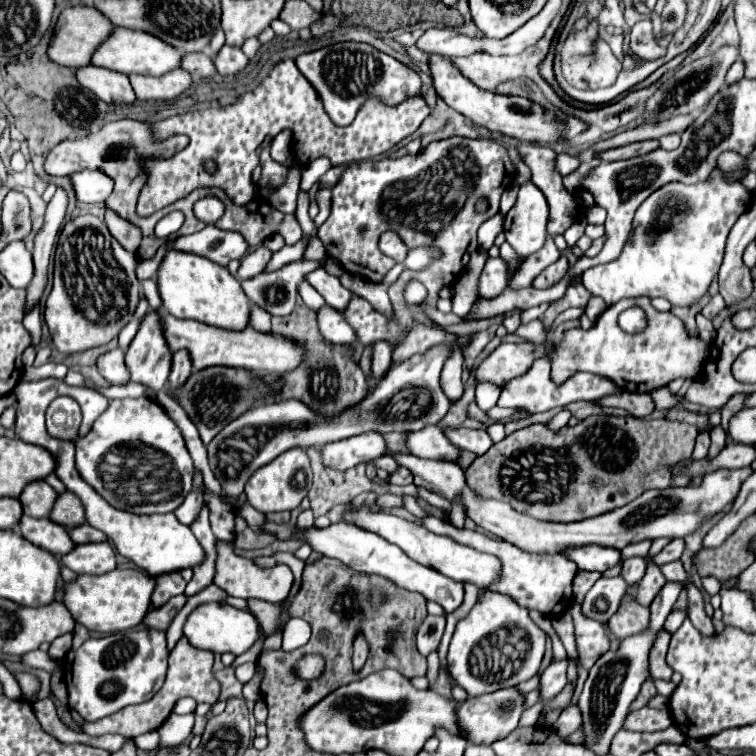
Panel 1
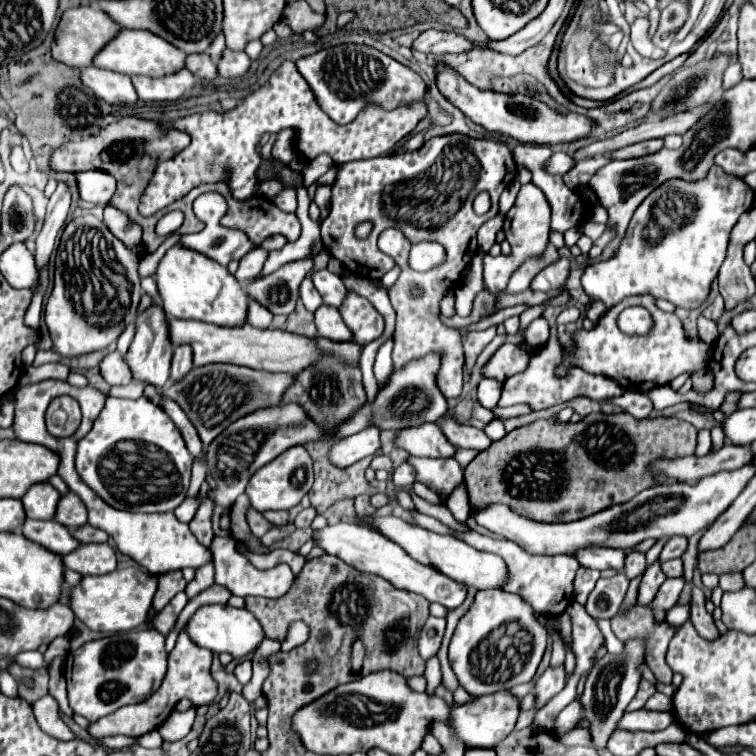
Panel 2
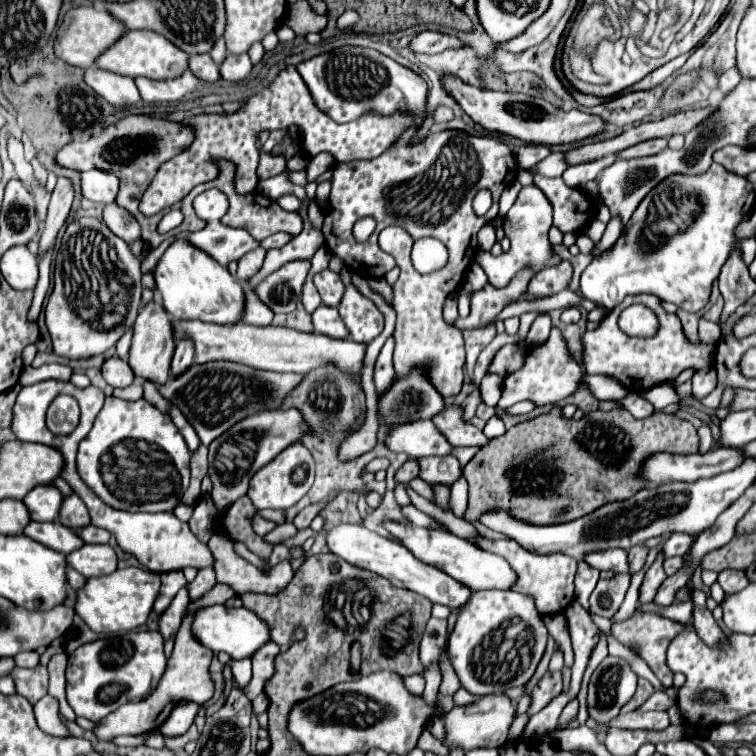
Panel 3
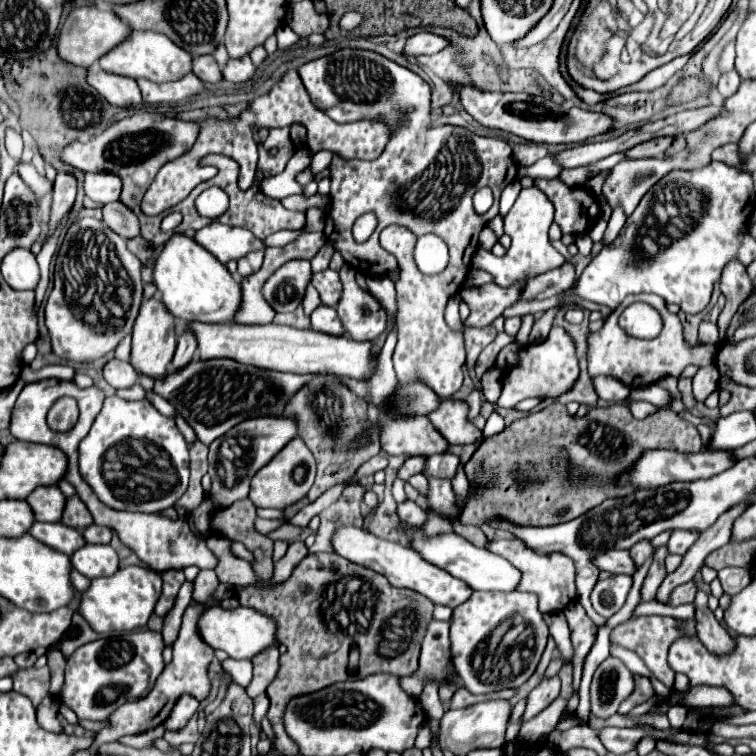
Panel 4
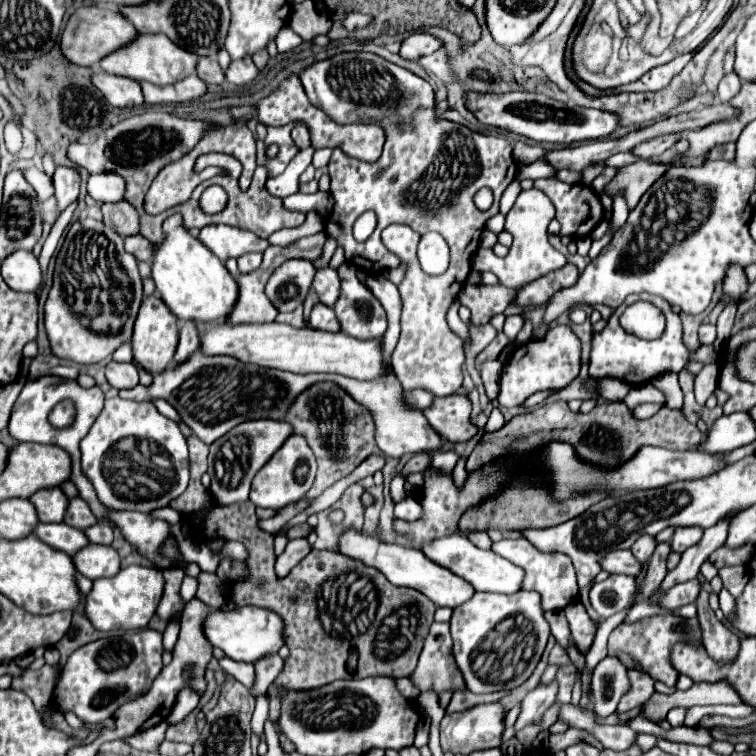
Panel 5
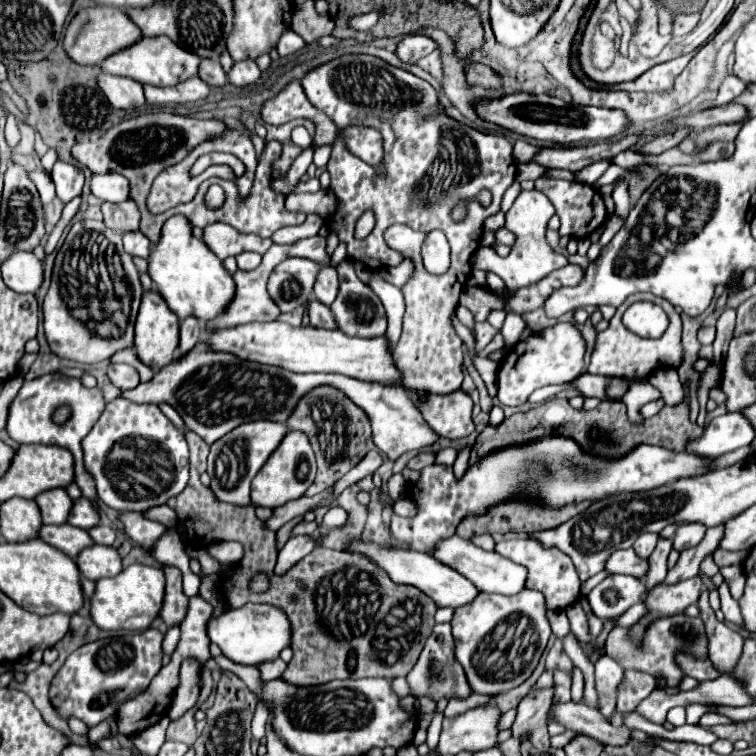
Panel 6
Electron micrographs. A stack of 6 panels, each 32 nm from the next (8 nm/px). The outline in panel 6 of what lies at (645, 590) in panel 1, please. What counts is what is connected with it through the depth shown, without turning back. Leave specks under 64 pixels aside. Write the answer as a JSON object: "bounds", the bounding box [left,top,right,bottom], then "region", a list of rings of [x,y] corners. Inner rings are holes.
{"bounds":[644,540,672,592],"region":[[[658,540],[656,550],[654,550],[652,556],[648,558],[650,568],[648,568],[648,574],[644,576],[646,592],[650,592],[654,586],[658,586],[658,584],[664,582],[664,576],[666,576],[666,572],[668,572],[668,568],[666,568],[666,558],[668,558],[670,550],[672,550],[672,542],[670,542],[670,540]]]}

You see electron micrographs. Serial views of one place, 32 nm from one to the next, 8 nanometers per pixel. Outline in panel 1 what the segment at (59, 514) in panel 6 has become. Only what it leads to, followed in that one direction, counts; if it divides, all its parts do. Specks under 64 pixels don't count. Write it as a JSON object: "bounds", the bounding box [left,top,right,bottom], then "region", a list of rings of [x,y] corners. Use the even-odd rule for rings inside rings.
{"bounds":[20,480,56,518],"region":[[[36,480],[30,482],[22,494],[20,494],[20,504],[24,514],[28,516],[36,516],[36,518],[48,518],[48,512],[56,500],[56,492],[52,486],[48,486],[44,480]]]}

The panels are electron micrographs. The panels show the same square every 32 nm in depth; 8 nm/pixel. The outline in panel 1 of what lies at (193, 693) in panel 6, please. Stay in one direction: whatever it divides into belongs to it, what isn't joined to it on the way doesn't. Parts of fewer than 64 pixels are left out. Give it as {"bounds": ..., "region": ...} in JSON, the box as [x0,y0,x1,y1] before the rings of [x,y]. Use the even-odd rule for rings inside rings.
{"bounds":[154,714,194,752],"region":[[[170,714],[164,724],[158,728],[158,734],[160,734],[160,744],[154,752],[162,750],[162,748],[168,748],[168,746],[174,746],[174,744],[182,744],[190,732],[192,732],[192,726],[194,726],[194,714],[186,714],[186,716],[178,716],[178,714]]]}

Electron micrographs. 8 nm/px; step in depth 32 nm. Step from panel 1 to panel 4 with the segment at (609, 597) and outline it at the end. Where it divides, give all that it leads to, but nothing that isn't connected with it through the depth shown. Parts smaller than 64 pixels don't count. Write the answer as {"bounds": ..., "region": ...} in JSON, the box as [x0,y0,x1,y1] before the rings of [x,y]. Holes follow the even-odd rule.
{"bounds":[590,574,632,618],"region":[[[626,574],[610,576],[608,580],[598,580],[596,588],[590,594],[592,608],[600,616],[610,618],[626,602],[626,594],[628,594],[630,586],[632,586],[632,576],[626,576]]]}

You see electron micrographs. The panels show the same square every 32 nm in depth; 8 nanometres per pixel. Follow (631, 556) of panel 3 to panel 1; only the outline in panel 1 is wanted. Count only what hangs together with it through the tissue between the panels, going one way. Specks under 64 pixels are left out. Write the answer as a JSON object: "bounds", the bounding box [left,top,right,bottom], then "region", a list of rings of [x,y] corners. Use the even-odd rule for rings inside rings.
{"bounds":[622,558,646,586],"region":[[[628,558],[622,566],[622,578],[626,580],[628,586],[638,586],[638,582],[644,578],[646,572],[646,562],[644,558]]]}

